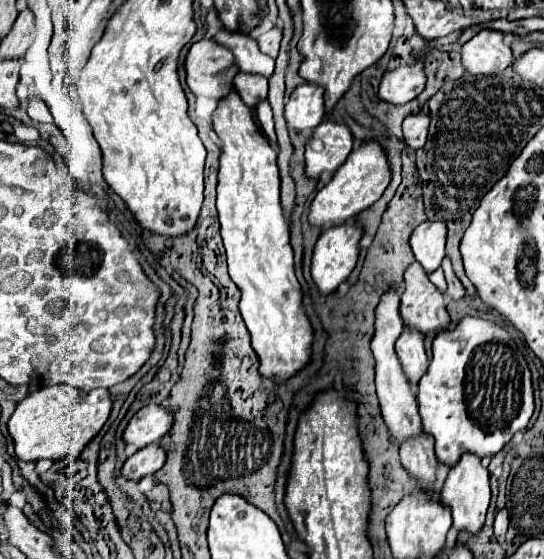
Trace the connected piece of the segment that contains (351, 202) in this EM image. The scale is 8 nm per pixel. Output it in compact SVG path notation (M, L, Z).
M376 141L360 143L348 155L344 165L338 167L332 181L328 185L324 185L316 193L316 197L314 197L314 201L310 205L308 221L312 225L322 227L322 229L350 221L352 217L356 217L358 213L362 213L364 209L368 209L374 201L378 201L382 197L382 193L388 187L390 179L392 179L392 173L390 173L390 165L388 165L384 147L380 143L376 143Z

